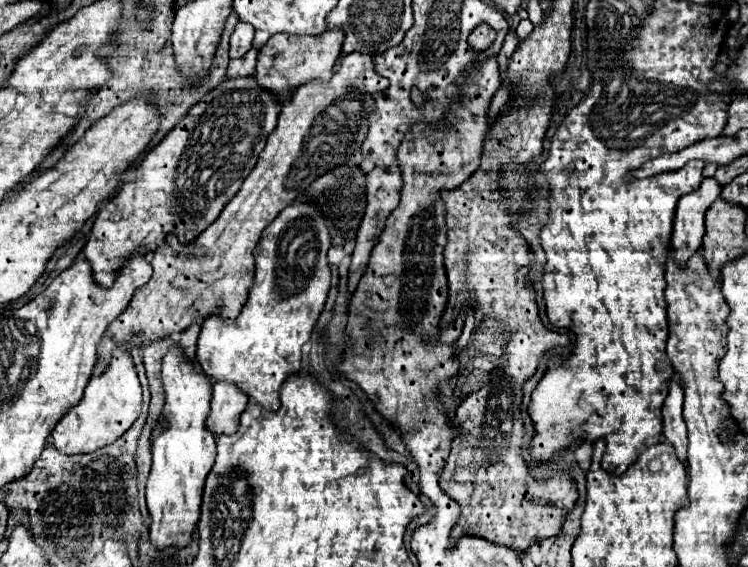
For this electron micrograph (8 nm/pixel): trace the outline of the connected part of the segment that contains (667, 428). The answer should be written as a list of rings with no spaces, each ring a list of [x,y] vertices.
[[[675,379],[669,381],[669,395],[663,405],[663,435],[667,443],[675,447],[675,453],[683,465],[687,465],[687,429],[681,417],[683,407],[683,389]]]

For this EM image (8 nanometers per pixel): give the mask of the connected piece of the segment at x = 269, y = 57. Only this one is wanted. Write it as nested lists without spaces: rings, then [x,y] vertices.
[[[327,29],[319,37],[305,37],[305,35],[287,35],[279,33],[267,41],[267,45],[259,51],[257,57],[257,69],[255,77],[259,81],[259,87],[273,93],[279,103],[283,103],[291,93],[309,83],[309,81],[323,81],[327,83],[333,75],[333,65],[341,53],[343,43],[343,31],[341,29]]]

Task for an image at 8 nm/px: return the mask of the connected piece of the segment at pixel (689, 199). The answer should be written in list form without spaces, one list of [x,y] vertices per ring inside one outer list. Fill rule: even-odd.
[[[703,179],[701,187],[689,195],[683,195],[677,205],[677,215],[673,223],[673,239],[671,247],[675,251],[675,263],[685,267],[691,255],[701,247],[701,239],[705,235],[705,211],[713,205],[713,201],[721,195],[715,179]]]

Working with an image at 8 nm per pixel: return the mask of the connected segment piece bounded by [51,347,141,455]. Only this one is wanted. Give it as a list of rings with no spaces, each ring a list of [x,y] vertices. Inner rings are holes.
[[[117,347],[113,351],[113,359],[107,371],[91,377],[89,385],[85,387],[81,403],[75,405],[63,417],[63,421],[59,421],[59,425],[51,433],[51,439],[55,449],[65,455],[93,453],[99,447],[105,447],[105,445],[111,445],[111,441],[117,441],[135,423],[139,413],[141,413],[139,377],[137,377],[131,355],[125,351],[125,347]]]

